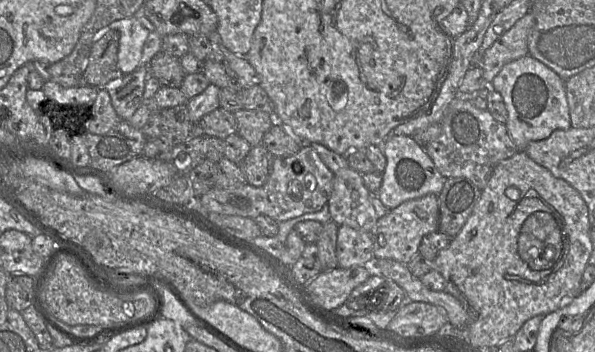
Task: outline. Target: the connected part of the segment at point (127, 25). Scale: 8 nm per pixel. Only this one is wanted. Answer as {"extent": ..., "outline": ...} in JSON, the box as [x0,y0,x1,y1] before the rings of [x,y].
{"extent":[109,17,149,75],"outline":[[[137,17],[123,18],[109,24],[109,29],[119,35],[117,64],[126,75],[135,71],[142,58],[142,50],[149,31],[140,23]]]}

